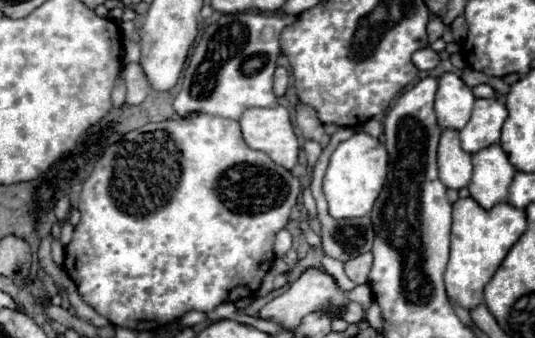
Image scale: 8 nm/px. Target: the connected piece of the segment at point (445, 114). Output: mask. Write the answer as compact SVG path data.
M454 72L442 74L438 80L438 92L434 102L440 128L462 130L470 118L474 100L476 98L472 90L462 82L460 76L456 76Z

